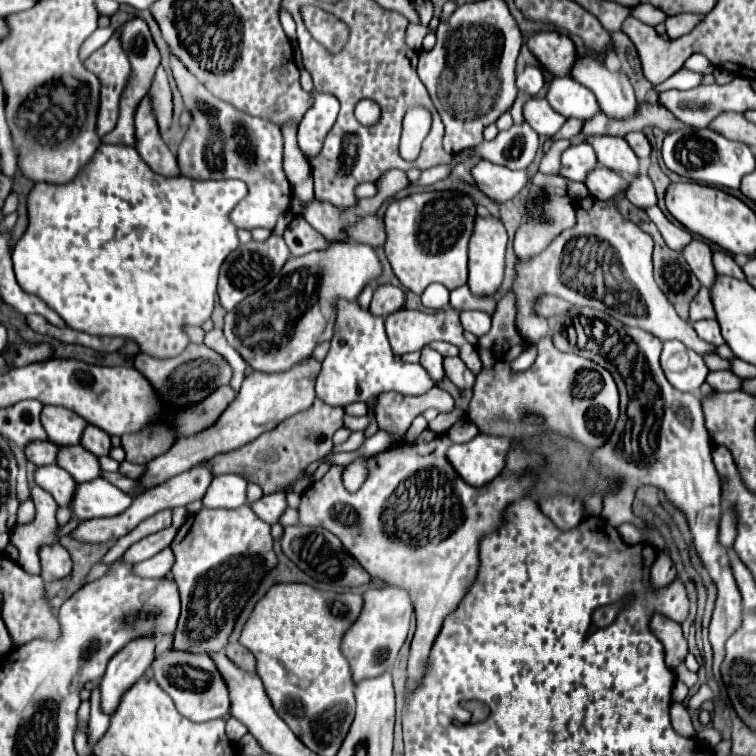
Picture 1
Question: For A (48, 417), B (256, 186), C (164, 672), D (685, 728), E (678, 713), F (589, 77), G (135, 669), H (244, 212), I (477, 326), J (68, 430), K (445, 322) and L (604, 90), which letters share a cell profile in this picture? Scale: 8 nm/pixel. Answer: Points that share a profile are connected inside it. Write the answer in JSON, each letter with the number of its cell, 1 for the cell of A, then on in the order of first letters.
{"A":1,"B":2,"C":3,"D":4,"E":4,"F":5,"G":6,"H":2,"I":7,"J":1,"K":8,"L":5}

